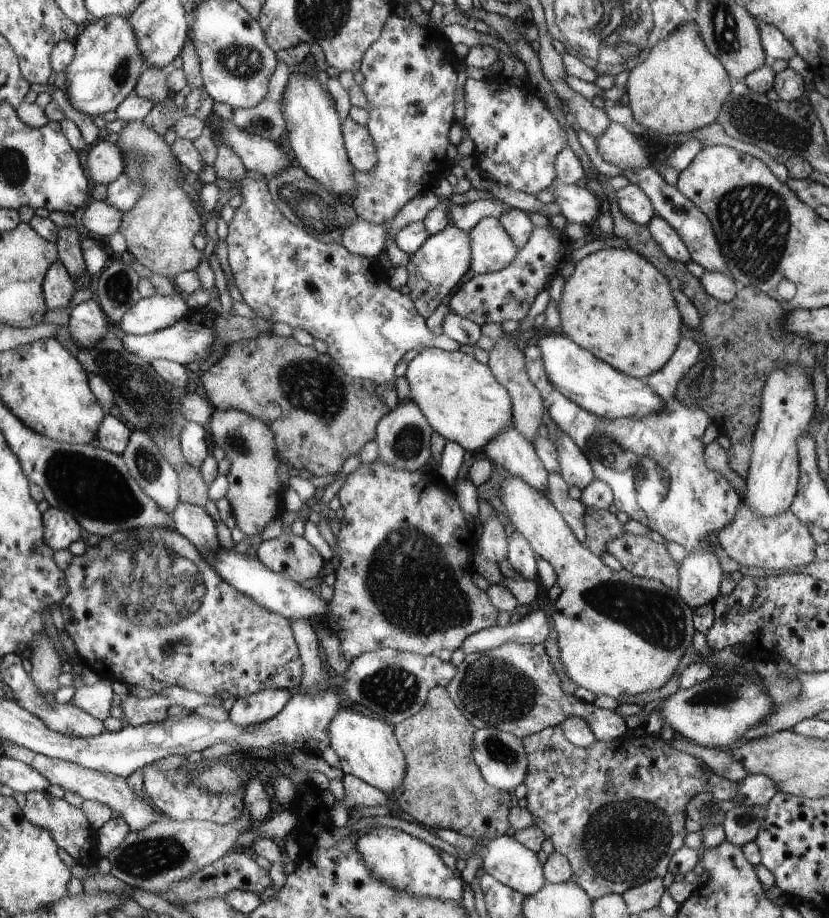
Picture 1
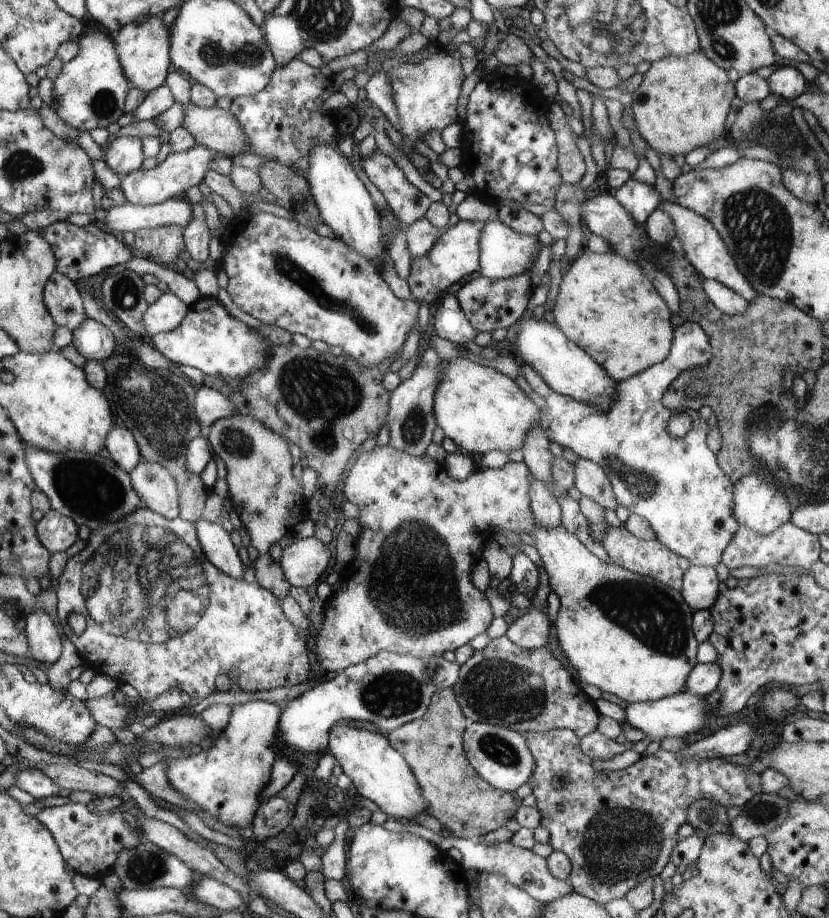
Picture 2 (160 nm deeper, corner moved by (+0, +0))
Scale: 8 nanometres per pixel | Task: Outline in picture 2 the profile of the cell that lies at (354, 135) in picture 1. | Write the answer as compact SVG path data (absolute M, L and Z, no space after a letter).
M377 149L362 160L362 170L370 182L382 192L388 208L404 227L420 221L431 207L431 199L408 182L404 172Z

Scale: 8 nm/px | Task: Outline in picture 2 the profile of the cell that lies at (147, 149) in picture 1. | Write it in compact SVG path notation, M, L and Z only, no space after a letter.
M158 226L158 228L142 228L134 231L135 242L132 250L160 264L173 264L180 250L187 248L184 239L184 228L180 226Z

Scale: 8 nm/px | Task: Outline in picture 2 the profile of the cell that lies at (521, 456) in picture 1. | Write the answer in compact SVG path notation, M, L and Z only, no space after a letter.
M536 478L532 480L531 511L534 512L535 524L547 528L561 525L561 507L556 494Z

